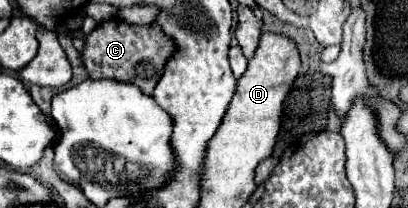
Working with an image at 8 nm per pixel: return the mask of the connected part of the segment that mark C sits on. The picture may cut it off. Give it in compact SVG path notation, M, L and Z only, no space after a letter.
M119 17L101 21L89 35L83 37L83 63L93 79L117 79L137 85L145 95L151 95L165 71L165 61L177 53L177 45L157 25L131 25Z

